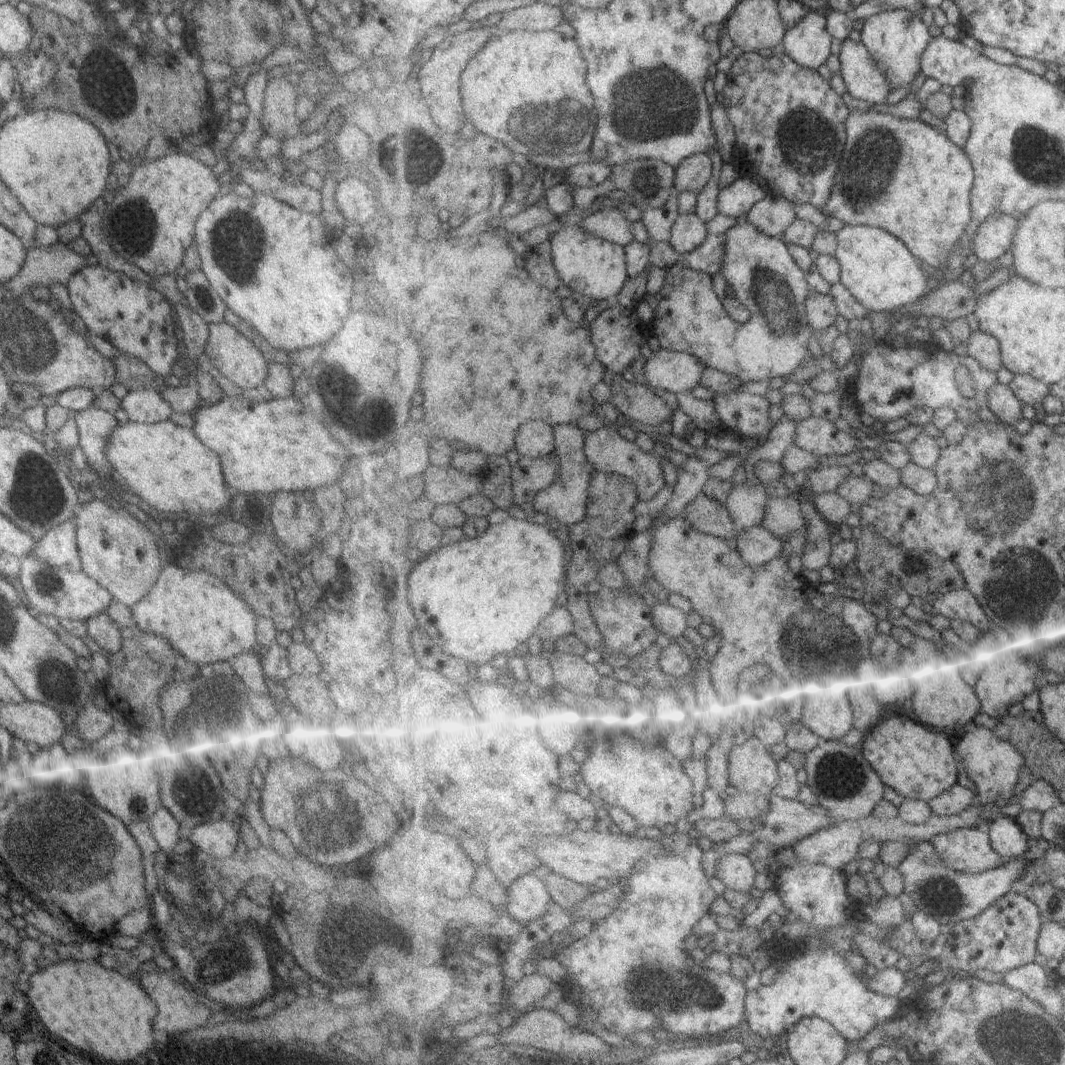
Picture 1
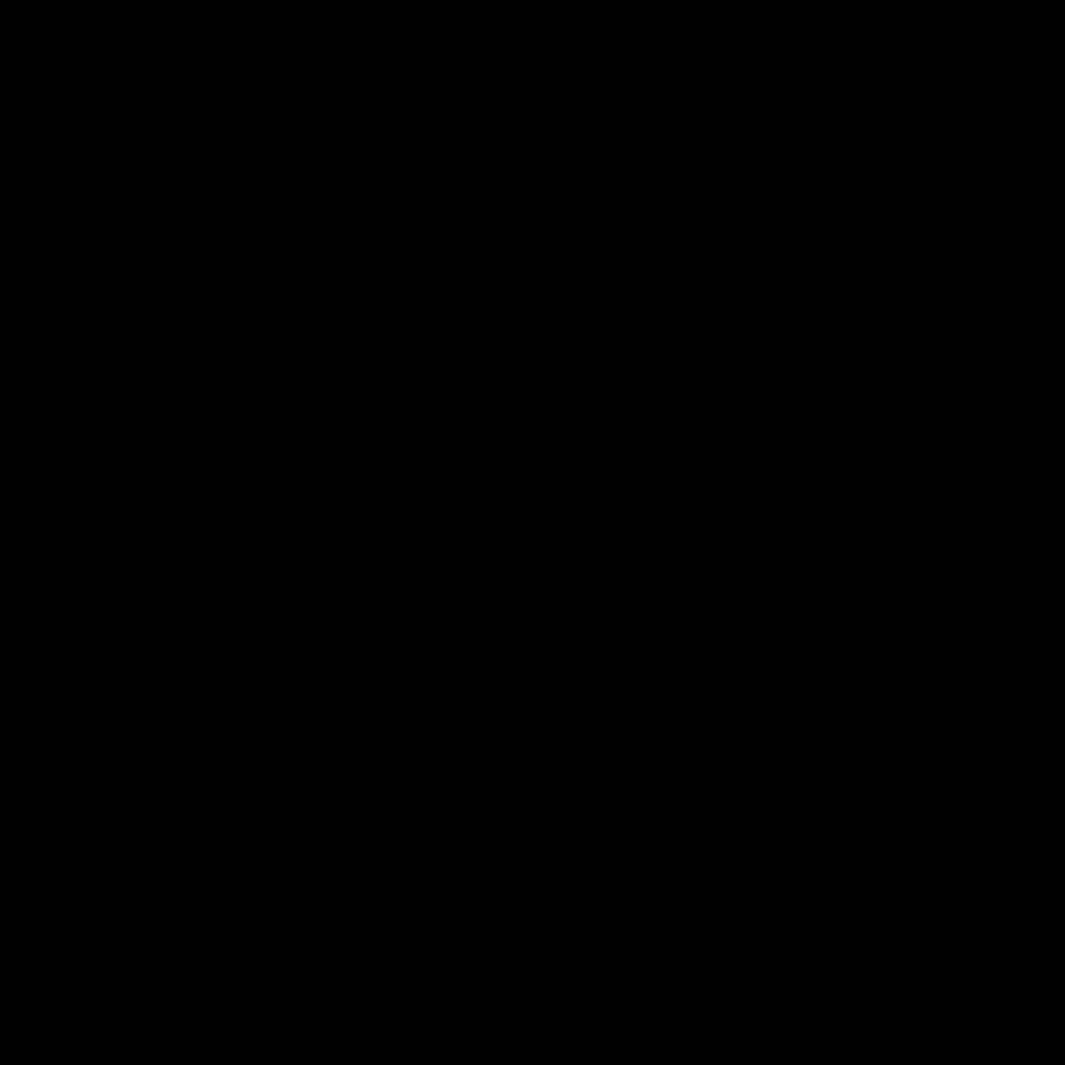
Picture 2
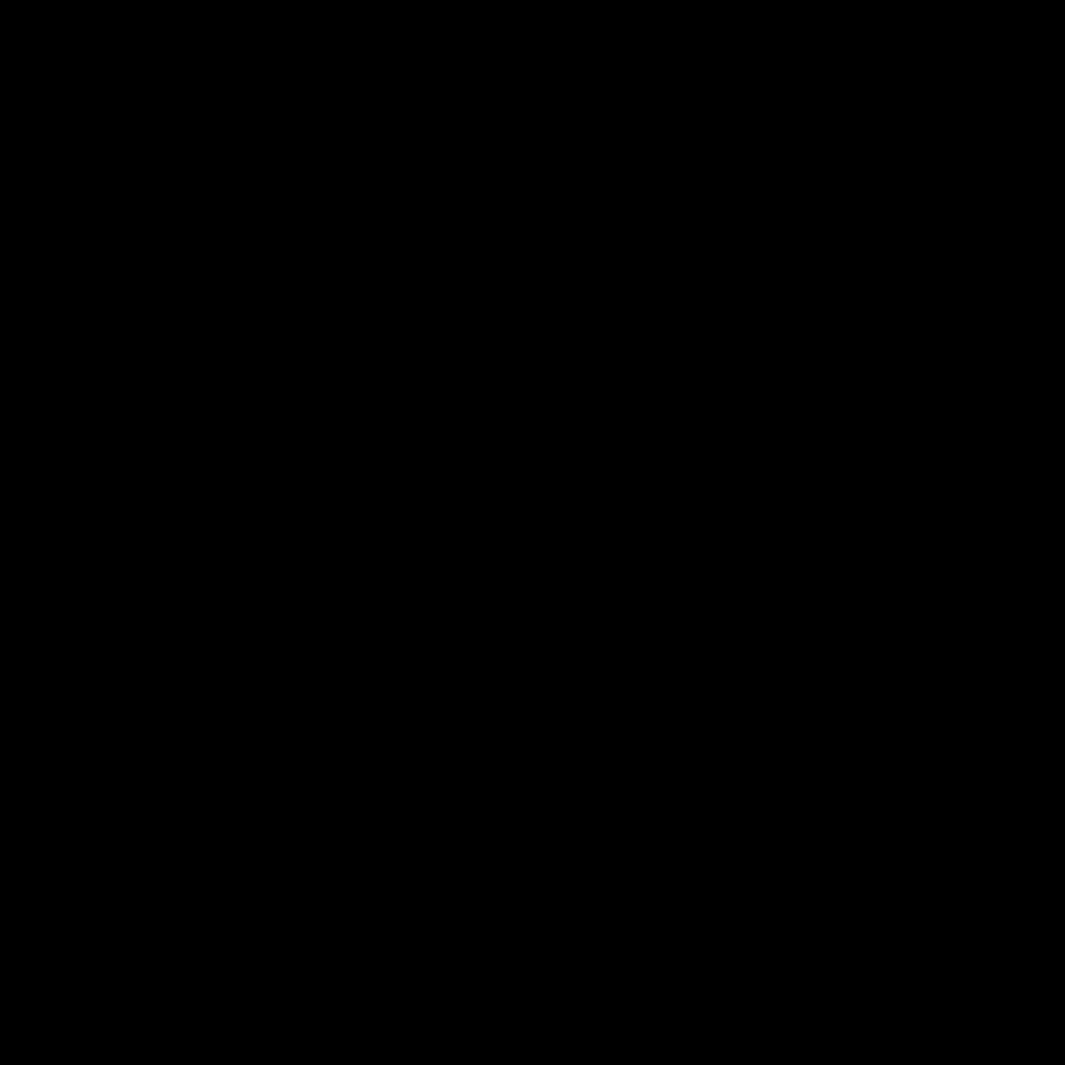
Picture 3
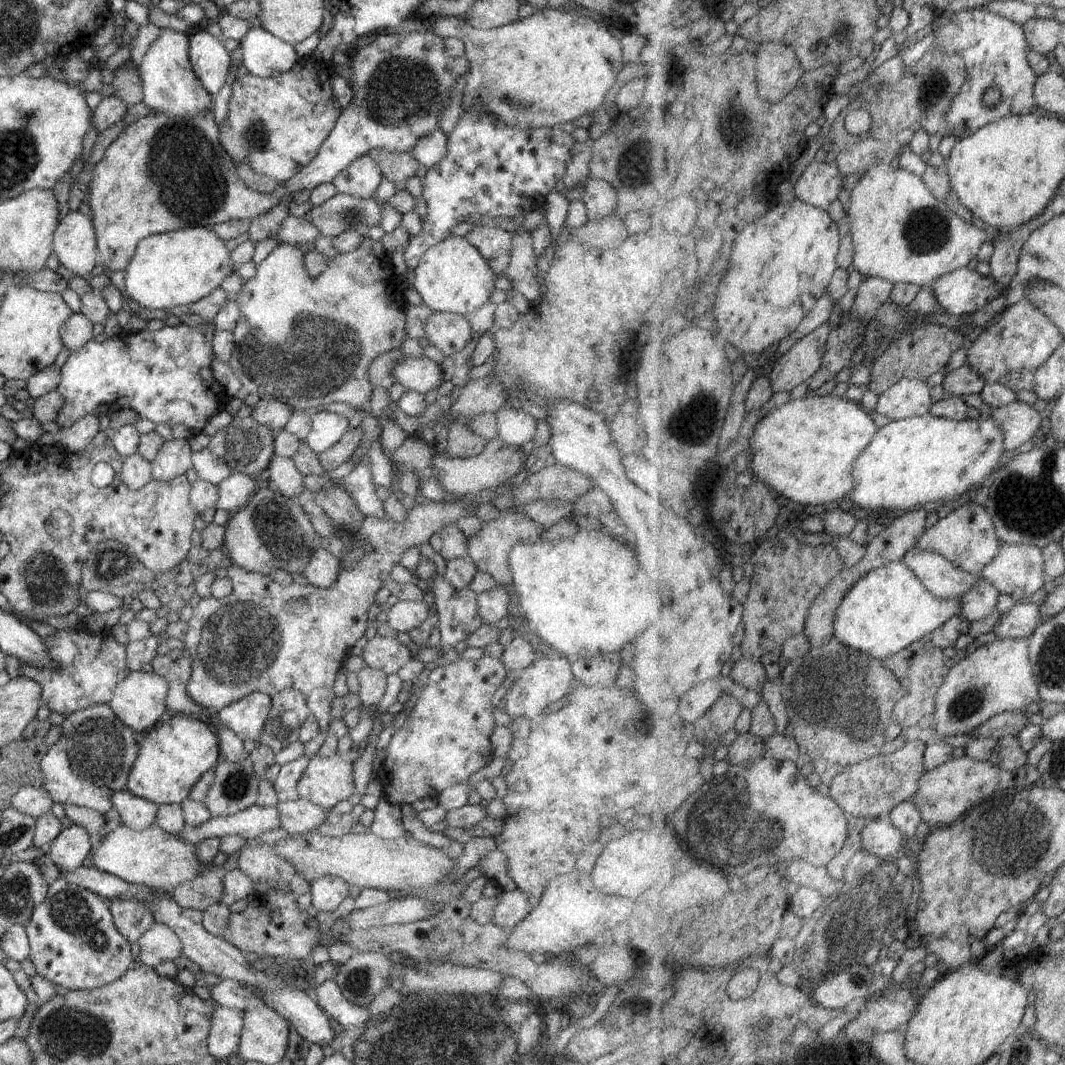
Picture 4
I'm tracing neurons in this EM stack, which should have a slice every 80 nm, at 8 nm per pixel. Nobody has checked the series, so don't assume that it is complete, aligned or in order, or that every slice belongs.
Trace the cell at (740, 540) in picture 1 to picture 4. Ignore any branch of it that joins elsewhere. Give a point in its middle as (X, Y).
(322, 569)

